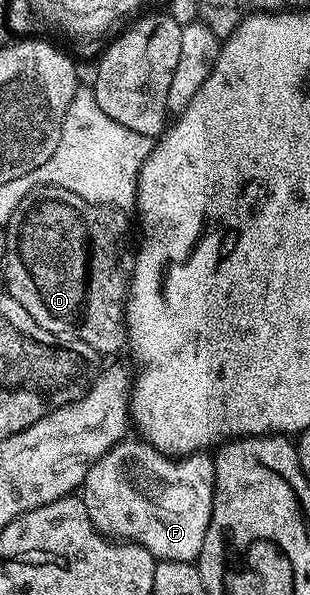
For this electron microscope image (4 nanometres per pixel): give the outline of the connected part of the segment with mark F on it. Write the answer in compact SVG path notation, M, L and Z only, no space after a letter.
M145 440L117 442L104 456L90 465L80 487L80 497L92 524L102 534L135 542L148 548L156 560L194 562L204 548L204 536L214 507L214 459L206 452L193 452L175 460Z

